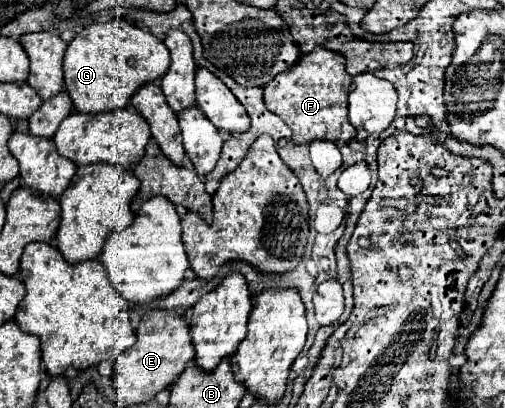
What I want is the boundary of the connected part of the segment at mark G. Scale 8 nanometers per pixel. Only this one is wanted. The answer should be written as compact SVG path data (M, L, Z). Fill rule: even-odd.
M126 20L96 22L72 38L64 54L64 84L78 112L98 114L126 108L130 96L146 82L162 78L170 66L164 42Z

